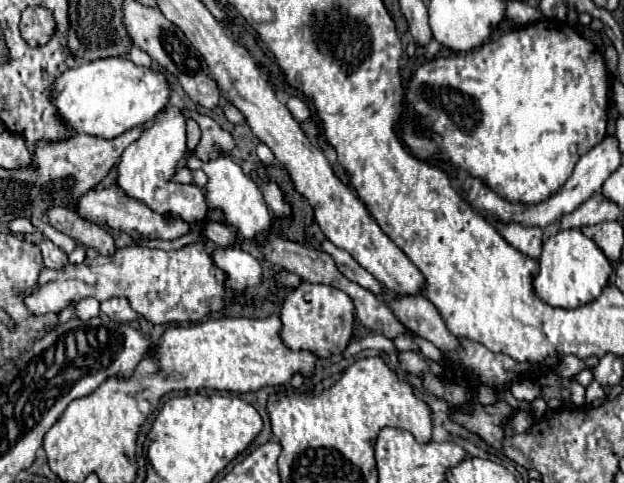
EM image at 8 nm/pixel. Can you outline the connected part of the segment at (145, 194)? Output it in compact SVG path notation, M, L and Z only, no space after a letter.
M167 105L155 115L151 125L145 127L141 137L133 141L121 155L117 185L127 195L141 199L150 209L163 214L179 215L183 221L203 221L207 215L205 195L197 185L179 185L169 181L175 173L177 161L185 155L185 117L181 107Z

